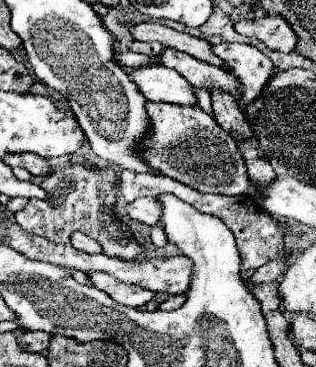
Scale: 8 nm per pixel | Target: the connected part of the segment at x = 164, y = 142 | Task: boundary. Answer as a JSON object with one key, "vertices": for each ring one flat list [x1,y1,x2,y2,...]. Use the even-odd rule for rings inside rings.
{"vertices":[[145,102,149,116,147,136,139,142,139,156,159,174,211,194,247,194,249,176,235,140,199,104,179,106,165,102]]}

